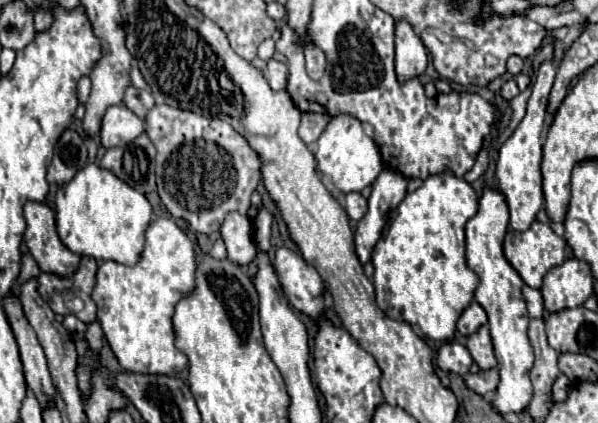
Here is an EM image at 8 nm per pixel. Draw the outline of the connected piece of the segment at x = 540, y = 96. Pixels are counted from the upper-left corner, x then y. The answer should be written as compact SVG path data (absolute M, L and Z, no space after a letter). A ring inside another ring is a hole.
M555 42L555 58L553 62L543 62L535 82L533 82L533 94L527 102L527 114L515 128L515 132L507 138L507 142L499 148L499 158L497 158L497 188L505 194L511 220L509 226L513 230L527 230L531 222L535 220L539 208L543 206L543 188L541 188L541 146L543 146L543 130L545 130L545 112L547 112L547 102L549 102L549 92L555 80L555 66L563 58L563 46L561 42ZM541 132L541 138L539 138Z

